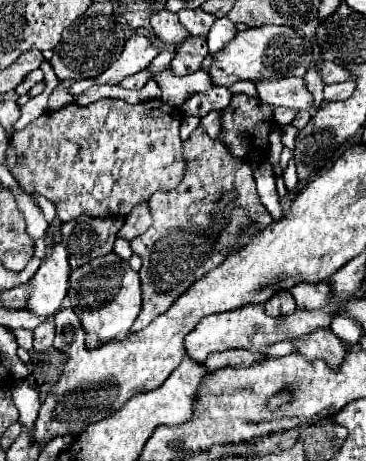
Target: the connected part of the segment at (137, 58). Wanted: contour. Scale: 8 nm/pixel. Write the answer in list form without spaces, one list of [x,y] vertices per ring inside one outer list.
[[[134,34],[124,50],[122,50],[122,56],[98,78],[88,78],[78,80],[74,84],[70,84],[70,92],[74,96],[82,94],[84,90],[88,90],[90,86],[94,84],[112,84],[112,82],[122,82],[126,76],[130,74],[136,74],[140,70],[144,70],[154,58],[158,56],[158,48],[148,40],[148,36],[144,34]]]

